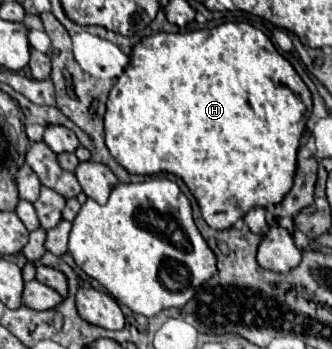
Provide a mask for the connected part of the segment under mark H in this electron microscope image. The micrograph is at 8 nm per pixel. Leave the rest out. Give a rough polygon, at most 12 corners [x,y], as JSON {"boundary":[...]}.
{"boundary":[[252,24],[142,38],[104,128],[210,228],[294,184],[306,106]]}

